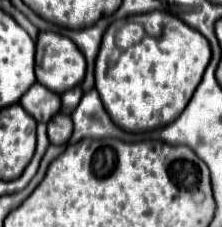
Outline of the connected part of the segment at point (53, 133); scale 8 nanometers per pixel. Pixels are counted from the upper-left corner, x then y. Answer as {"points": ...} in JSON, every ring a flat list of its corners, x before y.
{"points":[[56,113,56,117,52,117,52,121,48,123,48,137,52,145,64,145,68,143,72,135,72,119,64,113]]}

